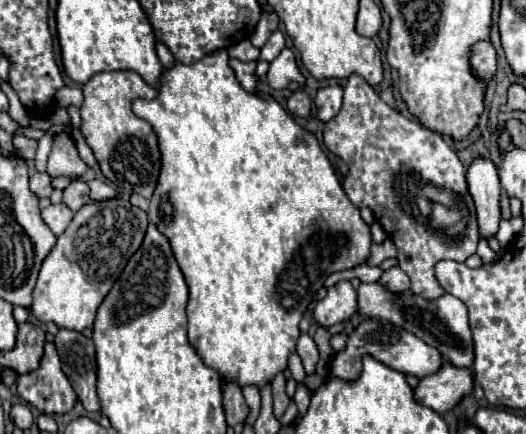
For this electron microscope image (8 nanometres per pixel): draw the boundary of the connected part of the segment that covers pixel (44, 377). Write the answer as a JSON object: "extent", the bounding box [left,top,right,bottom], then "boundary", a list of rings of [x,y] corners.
{"extent":[17,343,77,415],"boundary":[[[45,343],[45,355],[39,369],[19,377],[17,391],[23,401],[47,415],[71,411],[77,399],[65,373],[61,371],[61,361],[53,343]]]}

